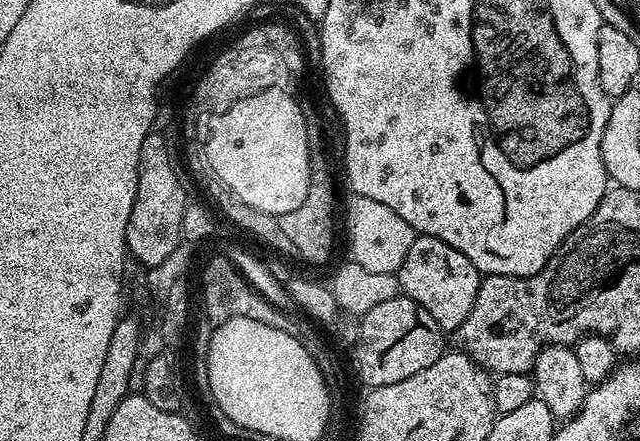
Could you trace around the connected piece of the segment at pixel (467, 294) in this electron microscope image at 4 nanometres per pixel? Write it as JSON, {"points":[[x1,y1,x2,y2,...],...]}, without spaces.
{"points":[[416,235,413,246,409,246,409,254,405,254,405,262,401,262,397,275,402,295,408,296,410,300,417,302,417,306,423,307,432,316,433,322,437,322,437,326,443,328,444,333,458,333,461,322,465,322,465,318,469,318,469,310,473,310,473,302,477,302,481,273,473,266,473,262,469,262,469,258,465,258,465,254,461,254,461,250,453,250,449,242,441,242,441,238,436,236]]}

